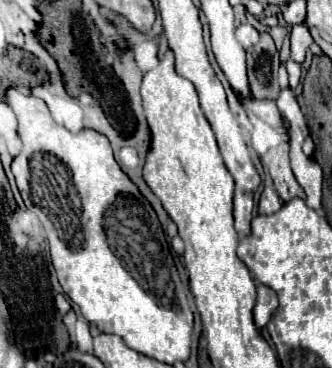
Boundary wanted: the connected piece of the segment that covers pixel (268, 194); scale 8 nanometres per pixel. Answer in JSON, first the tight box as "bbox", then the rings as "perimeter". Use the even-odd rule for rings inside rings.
{"bbox":[258,185,284,215],"perimeter":[[[266,185],[266,187],[262,189],[262,193],[260,193],[260,199],[258,199],[258,215],[272,215],[272,213],[276,213],[282,205],[284,205],[284,203],[282,203],[282,199],[278,197],[276,189],[270,187],[270,185]]]}

